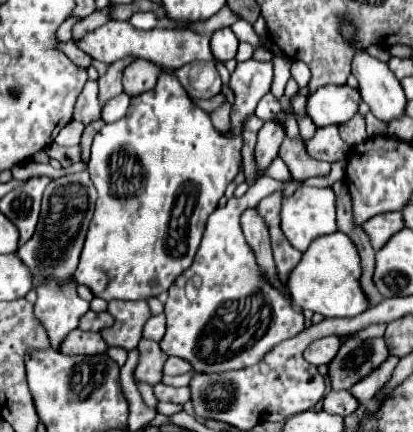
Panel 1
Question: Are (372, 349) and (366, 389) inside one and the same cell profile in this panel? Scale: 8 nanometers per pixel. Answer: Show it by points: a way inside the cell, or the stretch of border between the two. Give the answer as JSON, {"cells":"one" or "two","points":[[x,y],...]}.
{"cells":"two","points":[[350,390],[358,381],[372,373],[374,369],[379,369],[380,365],[383,365],[389,356]]}

